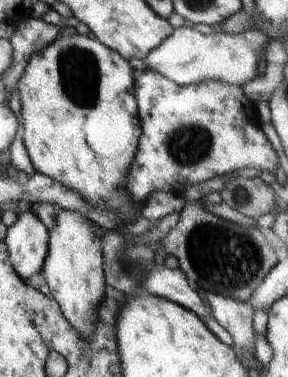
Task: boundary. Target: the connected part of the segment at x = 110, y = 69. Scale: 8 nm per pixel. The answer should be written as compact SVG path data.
M78 33L70 37L60 36L51 46L46 46L43 50L36 52L28 62L23 76L19 81L20 100L22 103L22 128L24 128L24 146L28 151L28 156L37 173L45 175L53 182L64 186L64 189L73 191L86 205L93 210L115 211L124 223L135 222L135 217L141 208L140 204L135 204L127 188L127 177L131 170L136 152L139 150L139 139L142 135L141 123L138 115L138 106L135 98L135 78L134 69L129 61L123 58L118 52L103 46L98 40L91 40L87 36Z

